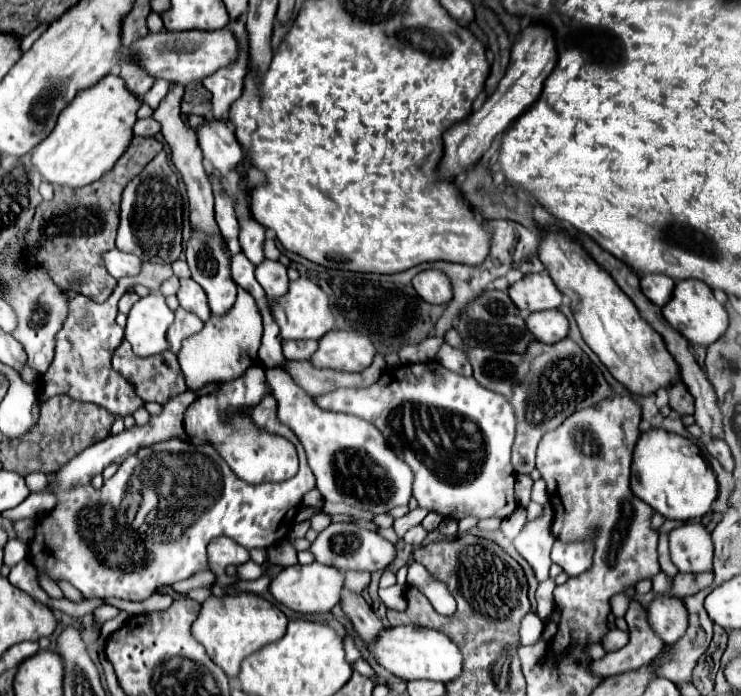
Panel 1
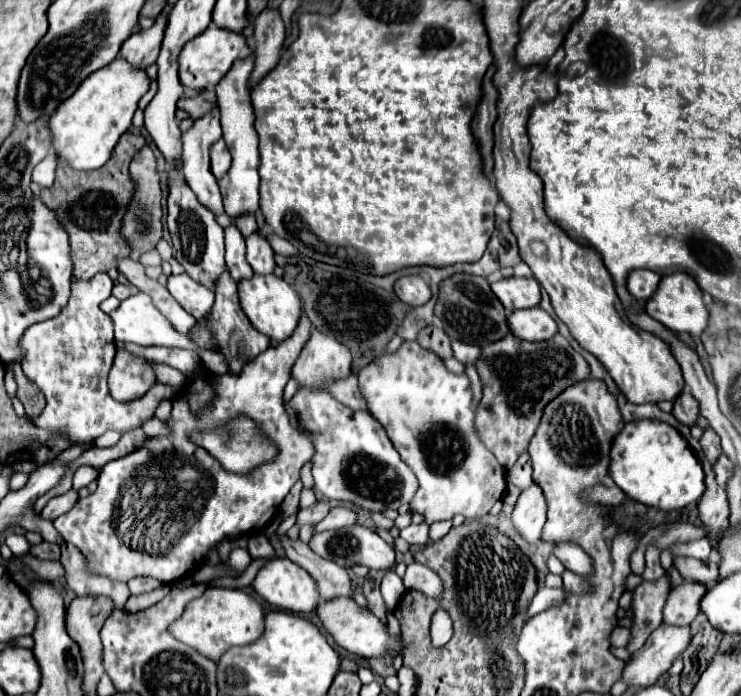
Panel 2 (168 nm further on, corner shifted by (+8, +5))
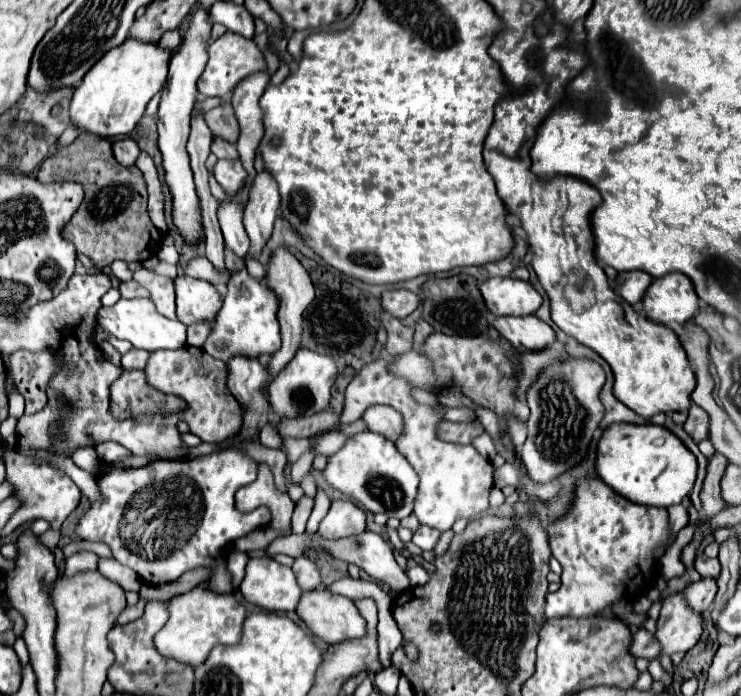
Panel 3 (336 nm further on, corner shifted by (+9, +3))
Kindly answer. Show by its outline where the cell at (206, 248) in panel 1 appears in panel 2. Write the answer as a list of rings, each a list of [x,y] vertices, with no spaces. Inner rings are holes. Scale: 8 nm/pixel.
[[[181,164],[169,168],[169,198],[167,198],[167,226],[173,238],[175,258],[183,264],[185,272],[195,278],[197,282],[203,282],[207,288],[213,288],[213,282],[221,276],[225,268],[225,246],[223,246],[223,228],[215,222],[215,216],[211,210],[207,210],[193,190],[187,186],[185,176],[181,172]]]

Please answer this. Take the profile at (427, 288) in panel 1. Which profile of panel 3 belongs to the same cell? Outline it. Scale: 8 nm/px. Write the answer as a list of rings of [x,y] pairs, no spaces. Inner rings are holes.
[[[394,290],[394,292],[382,294],[382,306],[386,308],[388,314],[396,318],[410,316],[418,308],[418,304],[420,304],[420,298],[410,290]]]

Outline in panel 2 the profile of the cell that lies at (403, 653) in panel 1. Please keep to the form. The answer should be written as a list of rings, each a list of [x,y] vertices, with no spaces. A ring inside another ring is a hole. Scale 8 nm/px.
[[[333,598],[321,602],[315,614],[319,616],[323,628],[333,636],[333,640],[351,654],[357,654],[361,658],[373,658],[383,654],[393,656],[393,652],[401,652],[401,638],[391,638],[387,628],[373,616],[373,612],[357,606],[353,598]]]

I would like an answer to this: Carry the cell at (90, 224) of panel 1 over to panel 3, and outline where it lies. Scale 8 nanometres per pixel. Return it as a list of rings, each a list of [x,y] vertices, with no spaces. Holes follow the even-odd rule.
[[[84,136],[56,150],[38,168],[40,182],[78,182],[84,188],[84,200],[62,234],[76,246],[76,252],[90,258],[96,270],[110,266],[114,260],[144,262],[162,246],[160,230],[150,222],[146,212],[146,184],[142,172],[132,166],[124,168],[112,156],[112,144],[106,138]]]

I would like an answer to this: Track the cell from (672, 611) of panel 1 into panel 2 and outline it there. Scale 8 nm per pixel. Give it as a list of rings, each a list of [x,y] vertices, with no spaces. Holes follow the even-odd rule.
[[[683,582],[675,586],[663,608],[663,622],[673,626],[689,626],[699,614],[699,602],[707,586],[699,582]]]

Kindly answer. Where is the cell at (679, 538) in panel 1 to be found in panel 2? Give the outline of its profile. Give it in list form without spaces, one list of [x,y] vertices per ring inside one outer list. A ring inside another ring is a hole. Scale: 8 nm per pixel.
[[[709,538],[695,540],[695,542],[689,542],[689,544],[675,544],[673,546],[673,554],[675,556],[693,556],[693,558],[699,558],[699,560],[709,560],[711,550],[713,548],[711,548]]]

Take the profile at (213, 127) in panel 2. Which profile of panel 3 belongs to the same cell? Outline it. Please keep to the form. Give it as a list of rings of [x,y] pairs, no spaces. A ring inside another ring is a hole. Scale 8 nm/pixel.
[[[216,136],[214,140],[212,140],[212,152],[218,156],[218,158],[238,158],[238,152],[236,152],[236,146],[234,144],[230,144],[230,142],[226,142],[226,140],[222,140],[220,136]]]

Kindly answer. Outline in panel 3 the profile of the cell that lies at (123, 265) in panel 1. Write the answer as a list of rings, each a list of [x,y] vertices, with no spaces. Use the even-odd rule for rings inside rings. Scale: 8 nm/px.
[[[138,268],[132,274],[132,280],[136,280],[138,284],[142,284],[148,292],[152,302],[156,304],[156,310],[166,316],[166,318],[176,318],[176,306],[174,306],[174,282],[172,278],[166,276],[158,276],[150,270]]]

